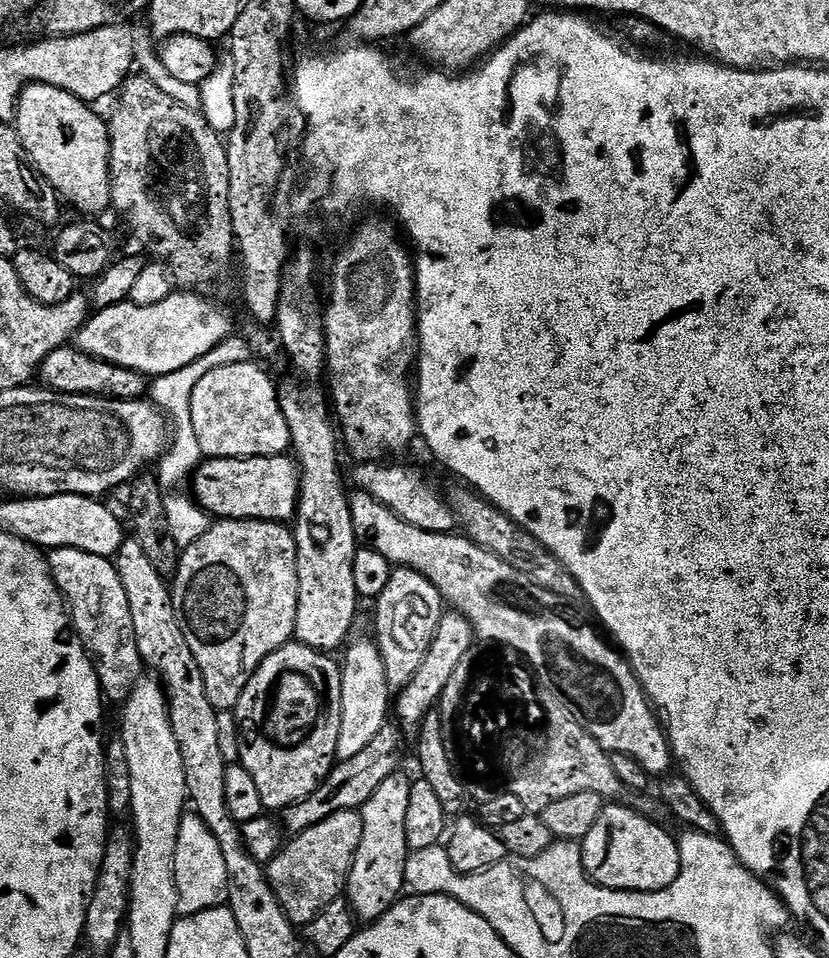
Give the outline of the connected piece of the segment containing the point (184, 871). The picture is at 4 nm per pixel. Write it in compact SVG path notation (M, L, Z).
M186 814L180 820L178 846L174 850L174 882L178 890L177 913L181 917L193 916L211 908L219 908L228 894L228 867L222 858L218 838L210 834L210 826L195 814Z

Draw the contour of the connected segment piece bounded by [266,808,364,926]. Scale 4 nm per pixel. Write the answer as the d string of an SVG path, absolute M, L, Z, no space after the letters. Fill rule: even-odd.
M347 808L338 814L330 814L330 818L318 822L318 826L295 833L279 854L268 861L268 881L293 925L308 925L326 905L341 899L356 857L358 842L362 842L363 825L357 809Z

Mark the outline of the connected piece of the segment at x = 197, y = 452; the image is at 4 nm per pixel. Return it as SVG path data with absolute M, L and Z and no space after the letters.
M231 336L215 347L209 354L196 359L189 366L182 367L172 374L155 377L149 387L149 397L165 415L174 427L170 443L156 466L156 477L162 488L171 490L182 478L187 479L203 461L204 455L194 432L193 415L190 414L190 398L193 397L194 387L210 370L224 365L247 364L253 359L252 351L245 337Z

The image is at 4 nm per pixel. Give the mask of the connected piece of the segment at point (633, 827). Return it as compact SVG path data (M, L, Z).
M620 802L609 803L594 822L590 834L582 841L584 869L595 884L604 888L613 888L619 892L657 892L669 888L680 873L680 845L675 835L671 836L664 828L659 828L652 820L647 820L640 812L632 808L623 808Z

